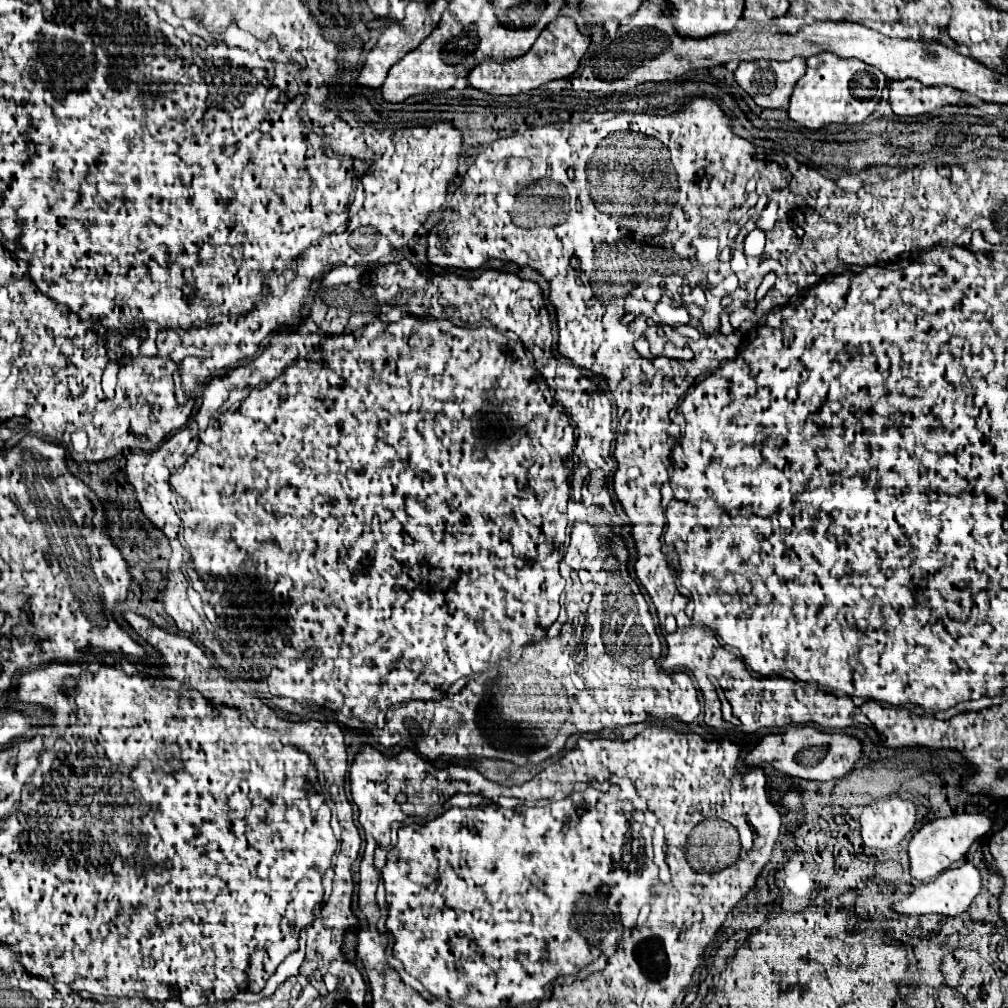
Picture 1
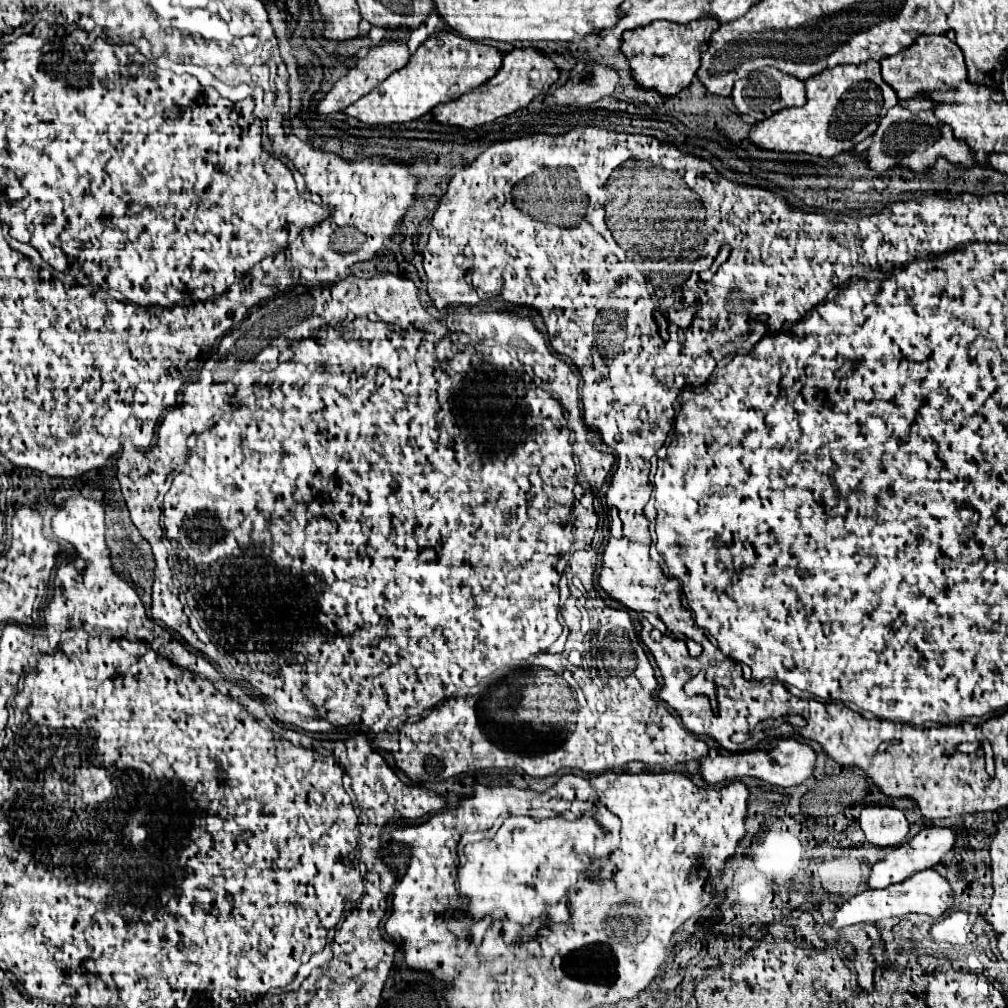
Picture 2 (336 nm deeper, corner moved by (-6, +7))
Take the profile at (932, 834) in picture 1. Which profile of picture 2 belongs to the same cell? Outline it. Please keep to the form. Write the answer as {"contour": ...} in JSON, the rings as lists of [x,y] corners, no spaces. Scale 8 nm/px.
{"contour":[[[924,828],[920,830],[910,842],[890,850],[882,860],[878,860],[874,866],[872,866],[872,872],[866,880],[868,888],[886,888],[890,884],[898,884],[906,878],[910,878],[914,872],[920,872],[920,870],[926,870],[926,868],[934,868],[938,864],[938,860],[942,860],[954,846],[954,840],[956,840],[956,834],[954,830],[950,828]]]}

